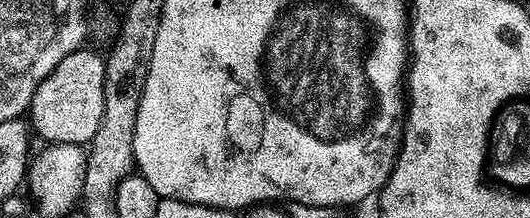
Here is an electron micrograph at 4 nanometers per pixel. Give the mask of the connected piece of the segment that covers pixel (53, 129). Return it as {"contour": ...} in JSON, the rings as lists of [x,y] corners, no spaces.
{"contour":[[[83,47],[72,51],[72,55],[64,55],[60,63],[36,87],[36,95],[32,95],[32,103],[28,110],[28,121],[33,132],[43,137],[43,142],[51,145],[85,146],[96,135],[96,127],[100,127],[100,119],[104,115],[104,77],[106,75],[105,56],[91,47]]]}

